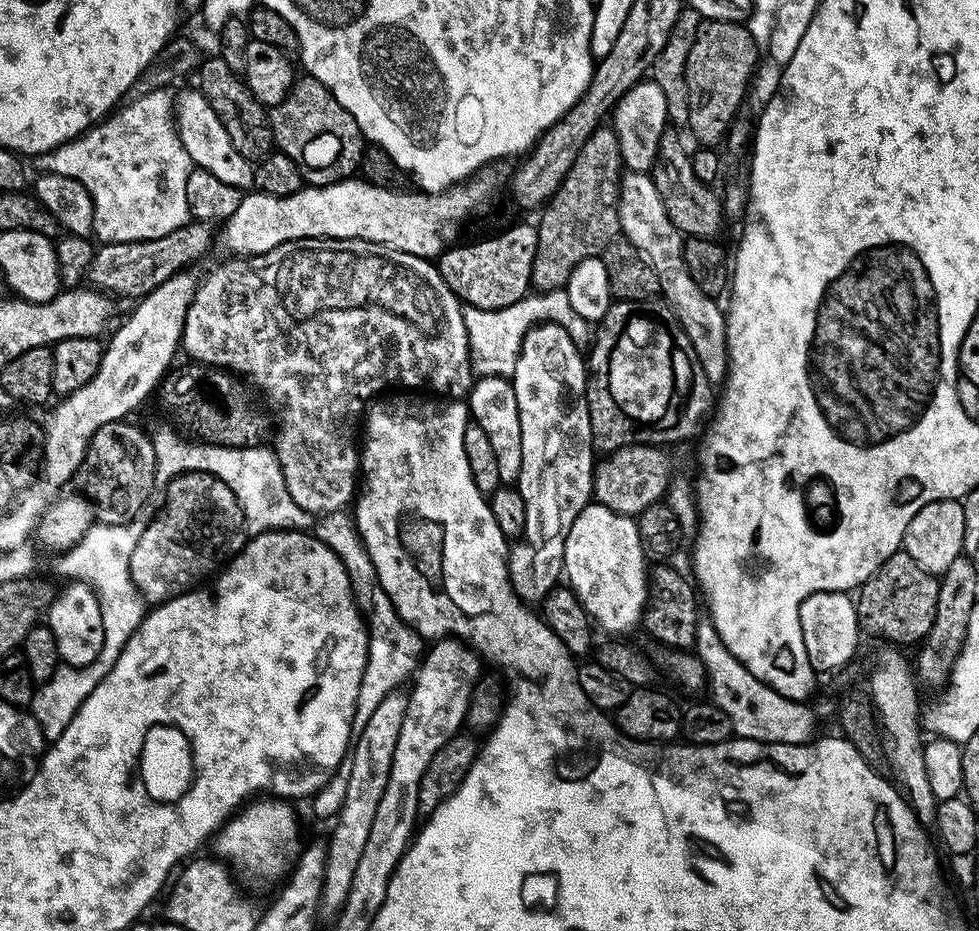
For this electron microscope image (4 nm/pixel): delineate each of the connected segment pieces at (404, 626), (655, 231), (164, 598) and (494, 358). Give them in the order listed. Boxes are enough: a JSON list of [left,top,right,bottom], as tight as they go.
[[314,510,422,740],[619,171,728,386],[130,472,246,606],[464,289,589,379]]

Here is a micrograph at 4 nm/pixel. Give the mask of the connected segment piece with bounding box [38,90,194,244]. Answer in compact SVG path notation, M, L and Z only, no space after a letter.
M161 90L133 99L129 108L124 108L121 112L113 111L75 140L66 142L61 148L53 148L39 157L38 164L41 164L39 167L43 171L66 174L86 186L94 202L92 231L97 241L117 244L162 238L178 230L178 226L188 223L190 219L186 202L186 178L190 178L194 165L190 154L186 154L182 146L180 134L170 115L168 95L167 91Z

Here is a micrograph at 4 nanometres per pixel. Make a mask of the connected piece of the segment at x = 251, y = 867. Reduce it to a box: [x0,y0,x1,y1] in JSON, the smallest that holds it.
[210,798,302,884]

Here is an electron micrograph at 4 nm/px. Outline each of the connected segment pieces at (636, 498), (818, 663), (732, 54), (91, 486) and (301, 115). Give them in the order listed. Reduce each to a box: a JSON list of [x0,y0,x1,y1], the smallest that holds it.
[[592,444,674,517],[800,592,862,674],[684,19,758,146],[79,419,156,524],[268,74,366,185]]

